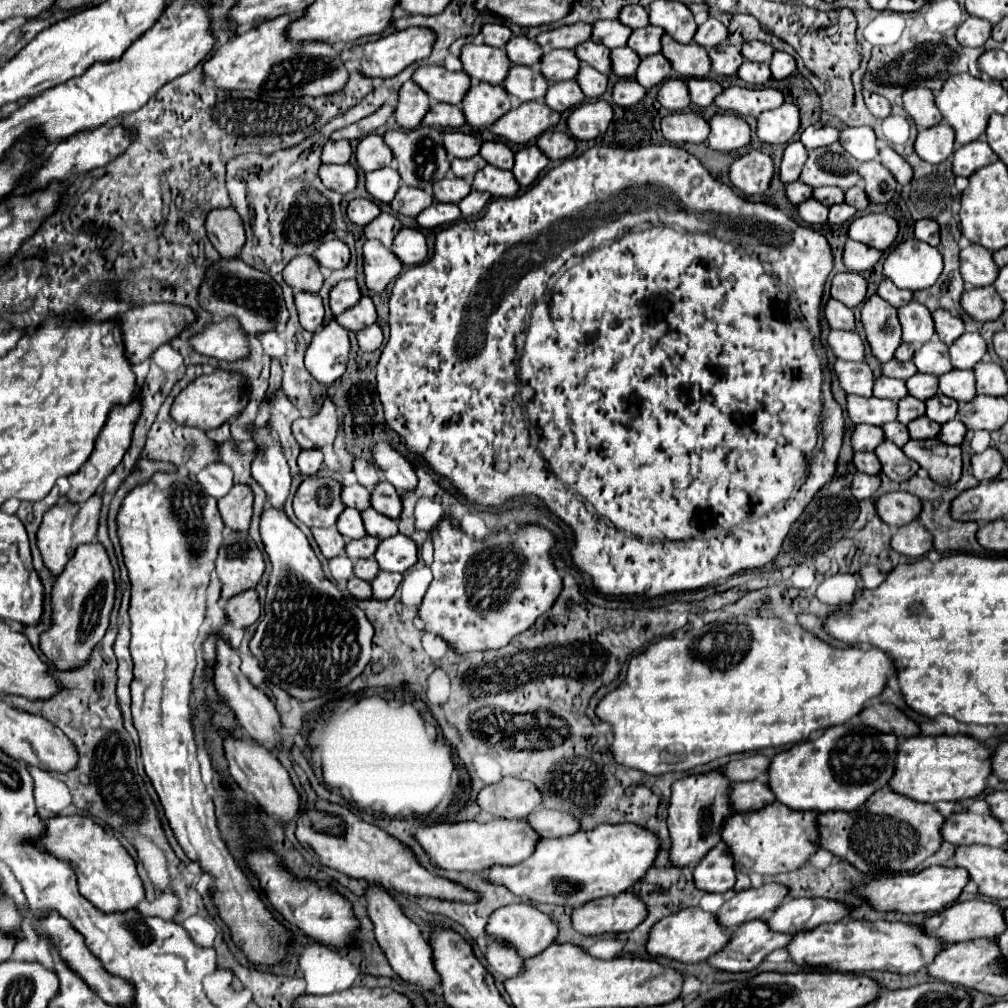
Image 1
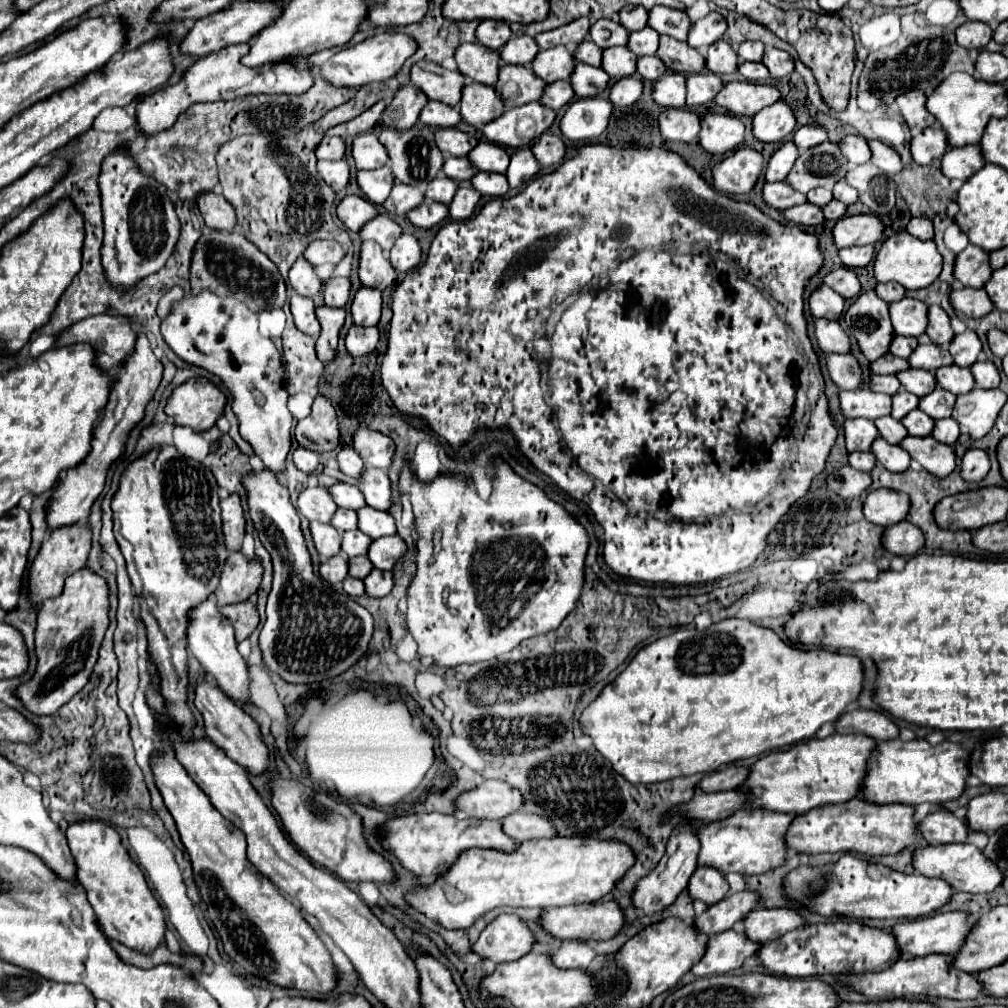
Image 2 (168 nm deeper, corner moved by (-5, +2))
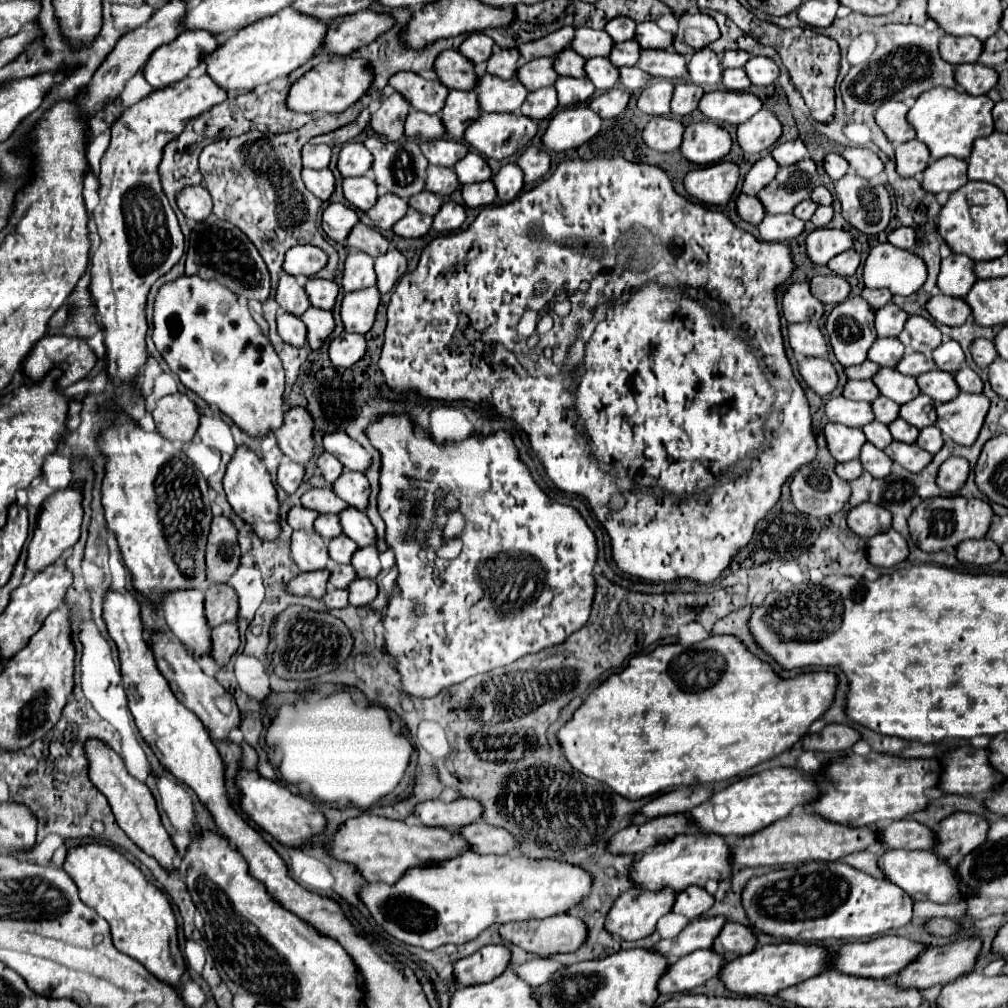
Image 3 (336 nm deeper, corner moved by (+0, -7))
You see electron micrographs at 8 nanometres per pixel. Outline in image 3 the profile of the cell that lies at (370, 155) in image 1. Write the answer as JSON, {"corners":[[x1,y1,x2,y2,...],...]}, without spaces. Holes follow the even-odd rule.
{"corners":[[346,143,338,157,338,171,343,178,365,176,372,169,372,155,364,143]]}

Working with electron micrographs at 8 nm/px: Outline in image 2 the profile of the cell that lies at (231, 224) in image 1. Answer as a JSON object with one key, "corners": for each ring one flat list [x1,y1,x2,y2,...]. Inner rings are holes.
{"corners":[[201,192,197,196,199,212,209,228,227,230,235,228,235,210,219,192]]}

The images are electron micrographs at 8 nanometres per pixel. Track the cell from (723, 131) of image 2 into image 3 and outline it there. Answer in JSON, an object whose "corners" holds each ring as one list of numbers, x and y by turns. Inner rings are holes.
{"corners":[[700,121,686,127,680,151,688,161,696,165,708,165,726,157,730,153,730,147,732,137,724,127,712,121]]}

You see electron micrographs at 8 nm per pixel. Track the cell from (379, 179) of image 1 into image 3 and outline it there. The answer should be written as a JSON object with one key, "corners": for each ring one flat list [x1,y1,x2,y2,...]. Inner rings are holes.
{"corners":[[370,177,344,179,342,189,344,189,344,197,348,199,348,203,362,211,368,211,370,205,374,205,378,199,378,187,376,187,374,179,370,179]]}

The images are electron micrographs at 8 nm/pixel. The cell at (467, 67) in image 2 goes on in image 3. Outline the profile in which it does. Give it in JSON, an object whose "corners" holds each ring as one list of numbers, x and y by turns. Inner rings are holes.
{"corners":[[442,51,434,63,436,73,440,81,448,89,474,89,474,83,478,81,478,73,470,59,462,57,460,51]]}

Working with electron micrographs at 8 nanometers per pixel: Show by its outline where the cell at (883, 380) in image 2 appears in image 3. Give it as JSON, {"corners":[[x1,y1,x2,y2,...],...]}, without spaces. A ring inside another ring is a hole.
{"corners":[[868,379,868,381,848,381,844,387,844,397,854,399,854,401,868,401,872,403,878,397,878,387]]}

